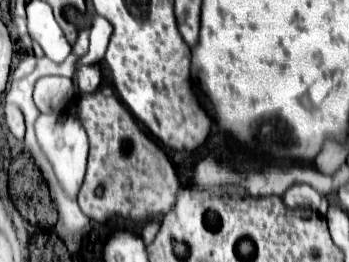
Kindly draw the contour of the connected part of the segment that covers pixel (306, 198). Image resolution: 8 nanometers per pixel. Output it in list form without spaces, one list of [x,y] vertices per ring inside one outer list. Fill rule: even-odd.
[[[292,185],[290,189],[286,189],[286,193],[282,195],[282,201],[286,207],[290,209],[298,209],[298,207],[310,207],[310,209],[320,209],[320,193],[316,189],[312,189],[310,185]]]

